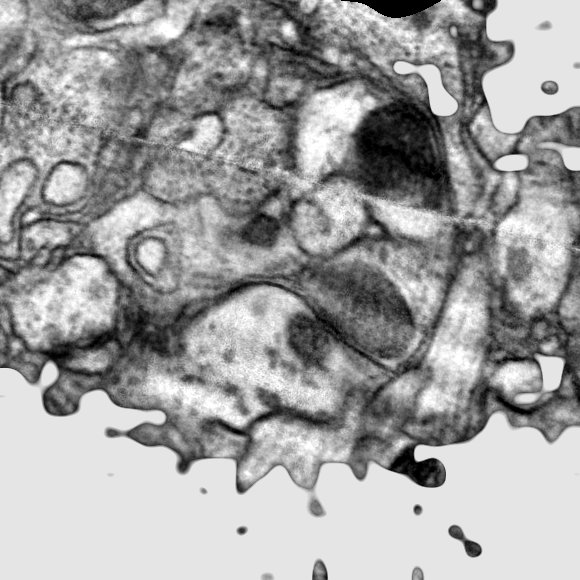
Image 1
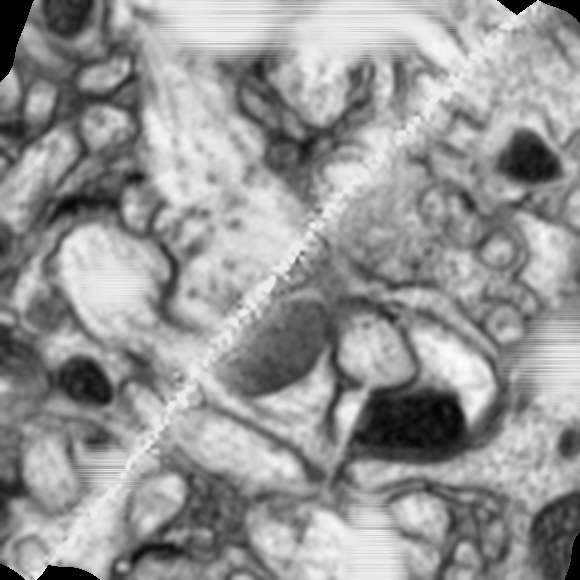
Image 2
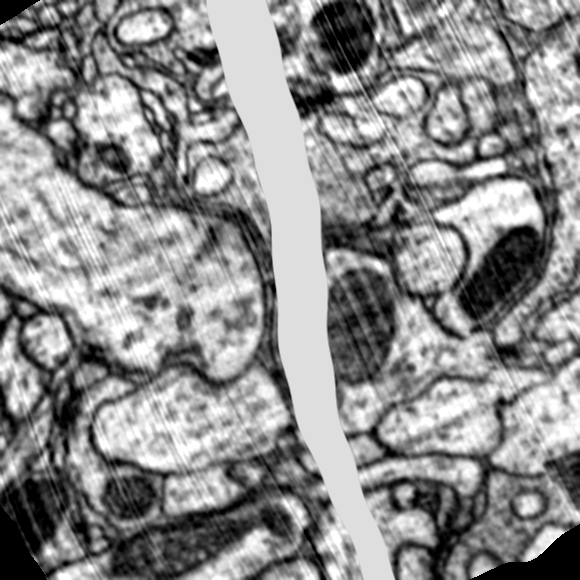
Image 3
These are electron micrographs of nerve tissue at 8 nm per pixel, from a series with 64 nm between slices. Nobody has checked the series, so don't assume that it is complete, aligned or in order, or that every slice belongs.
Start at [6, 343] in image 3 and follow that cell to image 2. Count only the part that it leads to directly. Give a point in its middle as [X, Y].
[22, 191]

